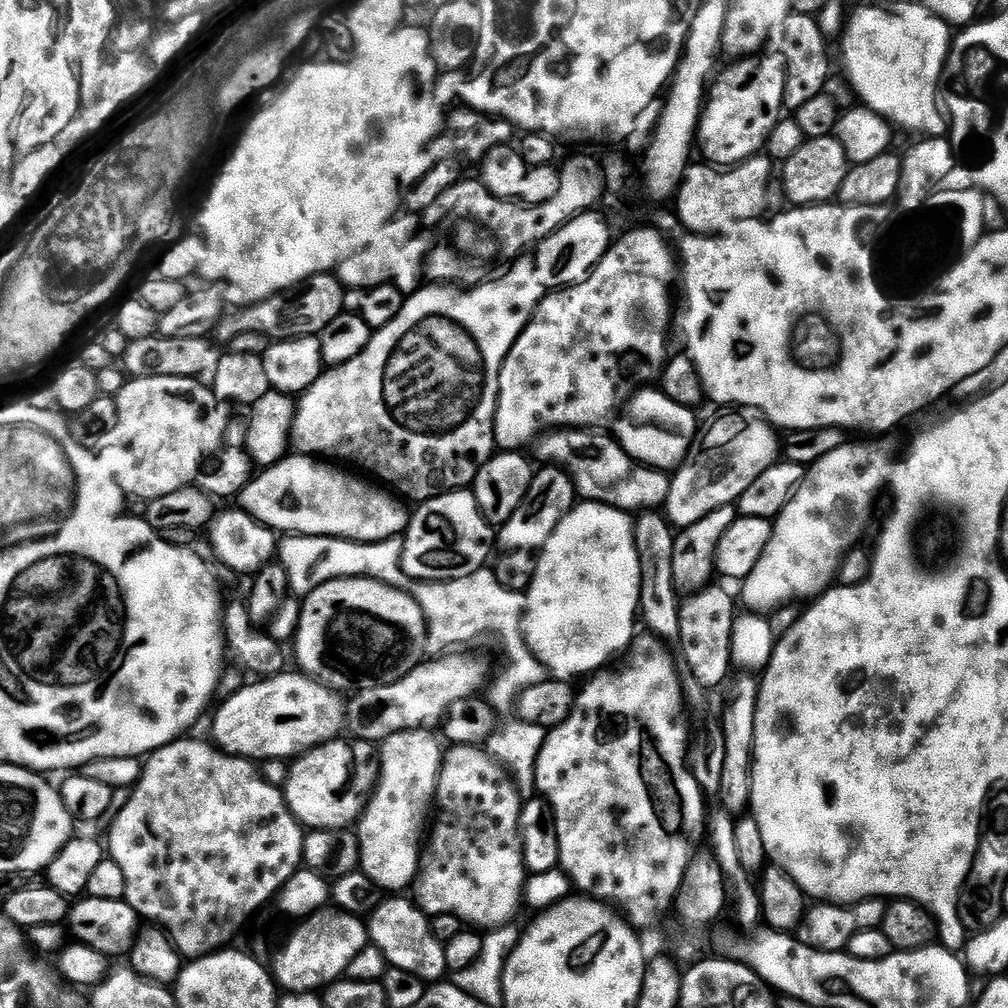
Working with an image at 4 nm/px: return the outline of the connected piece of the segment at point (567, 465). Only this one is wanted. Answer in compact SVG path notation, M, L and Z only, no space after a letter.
M550 430L548 444L535 463L559 466L572 478L576 491L585 501L596 501L628 514L656 510L667 502L671 479L667 471L650 468L634 459L611 435L599 436L596 430Z

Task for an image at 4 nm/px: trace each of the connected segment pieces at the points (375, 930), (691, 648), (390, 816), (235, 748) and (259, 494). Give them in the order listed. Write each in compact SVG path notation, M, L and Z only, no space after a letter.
M404 898L385 899L367 917L366 927L371 947L380 951L391 967L410 970L410 974L425 982L443 981L449 971L445 945L433 934L432 921L426 913L411 899L400 899Z
M704 586L691 593L688 600L679 605L680 634L678 645L684 651L683 663L688 664L695 678L707 690L714 690L724 679L727 681L728 668L733 667L730 654L730 634L732 622L738 615L738 609L732 605L732 596L724 588Z
M428 730L399 732L382 741L378 748L379 779L355 829L360 843L360 868L388 894L411 889L420 871L422 845L434 816L436 791L444 765L445 749L440 748L441 741L436 741L432 734Z
M285 670L278 676L268 676L261 684L252 684L234 693L217 710L212 720L211 739L219 751L253 762L287 761L304 755L319 744L327 744L337 735L336 724L332 721L336 712L332 705L332 689L323 688L315 680L293 672Z
M299 454L289 455L283 460L279 460L272 468L263 469L255 478L249 480L248 485L244 487L243 492L240 493L238 500L239 503L242 502L243 511L250 513L254 519L260 521L261 524L266 525L266 527L275 530L280 534L299 534L301 536L339 536L341 540L355 540L362 544L376 544L380 540L391 540L393 538L399 537L401 533L407 529L408 521L410 519L409 509L404 509L403 503L396 504L397 497L395 495L389 494L383 487L377 486L375 483L369 482L367 479L359 480L356 476L347 476L344 472L335 472L332 468L333 465L328 462L319 462L317 459L301 456Z

